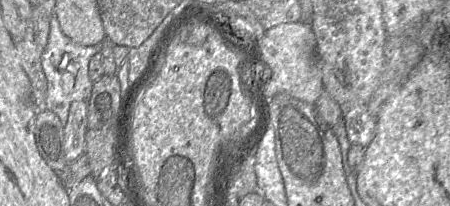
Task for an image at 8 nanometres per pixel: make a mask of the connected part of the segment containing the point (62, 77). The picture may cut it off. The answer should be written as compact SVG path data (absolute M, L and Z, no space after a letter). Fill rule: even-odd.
M52 16L48 42L42 54L42 67L47 79L47 109L59 117L63 127L67 124L72 103L88 102L91 97L94 82L89 76L89 63L100 51L102 51L101 44L85 46L73 42L62 32L57 17Z

